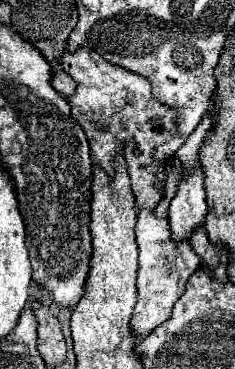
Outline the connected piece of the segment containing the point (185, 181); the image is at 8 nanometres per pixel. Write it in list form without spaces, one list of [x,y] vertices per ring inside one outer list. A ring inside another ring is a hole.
[[[197,169],[195,175],[185,175],[179,181],[177,195],[169,207],[171,237],[175,243],[187,241],[195,229],[199,229],[207,215],[203,171]]]

